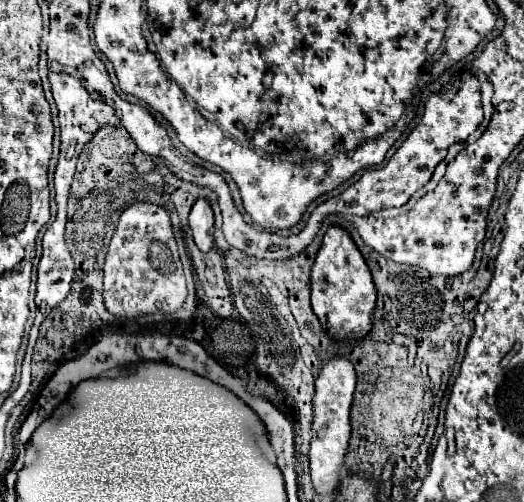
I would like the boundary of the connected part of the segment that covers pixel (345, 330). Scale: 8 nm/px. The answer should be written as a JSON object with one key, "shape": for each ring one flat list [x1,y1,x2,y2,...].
{"shape":[[338,225,328,227,322,247,316,253,312,265,312,311,320,319,324,331,334,339,354,339,362,337,372,327,372,313,376,303,376,287,370,269,352,241,350,233]]}

